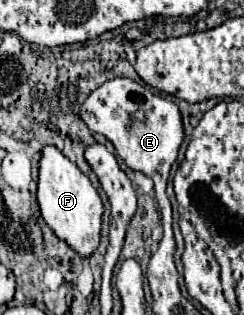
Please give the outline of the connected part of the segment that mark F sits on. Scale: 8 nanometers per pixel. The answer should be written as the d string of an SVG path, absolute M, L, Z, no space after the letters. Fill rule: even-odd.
M49 144L41 150L37 196L41 216L47 222L47 226L57 234L57 238L65 240L81 256L91 256L99 246L103 202L97 190L93 188L91 180L77 168L77 164L73 164L55 146Z

